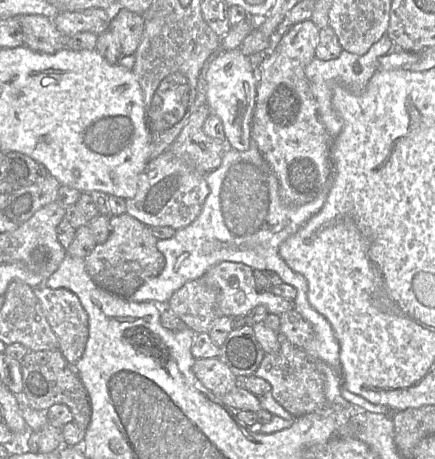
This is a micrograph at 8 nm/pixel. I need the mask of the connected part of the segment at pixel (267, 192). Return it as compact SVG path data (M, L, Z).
M250 137L250 148L246 151L227 146L221 165L208 173L205 180L210 192L200 214L188 226L176 230L174 237L157 241L157 249L166 260L165 267L158 276L147 279L129 300L155 302L163 307L185 283L201 278L210 268L224 261L243 263L256 270L274 271L284 283L296 289L294 309L314 329L314 338L303 350L340 373L340 345L330 322L310 305L305 277L293 271L279 255L280 245L322 209L334 182L333 172L314 200L289 207L280 198L275 173Z

